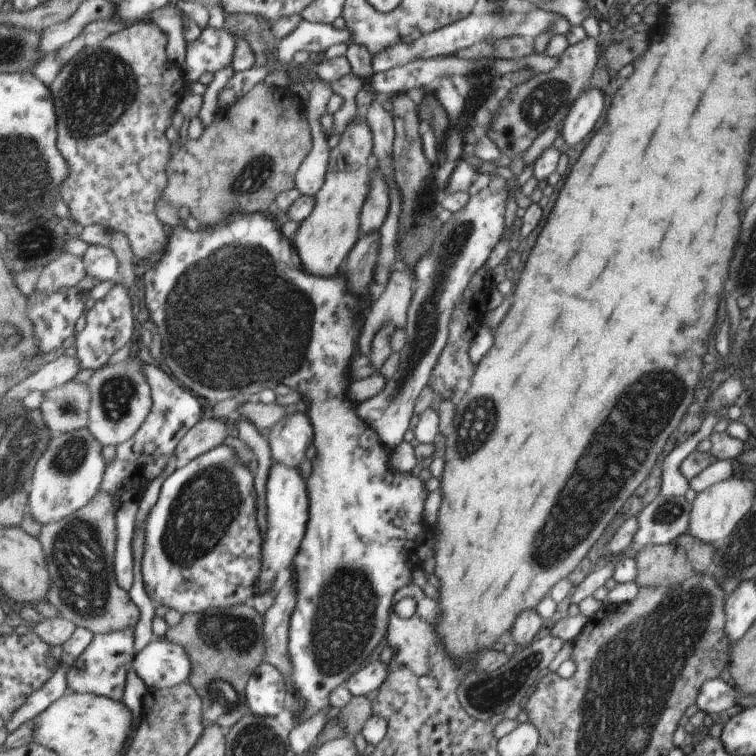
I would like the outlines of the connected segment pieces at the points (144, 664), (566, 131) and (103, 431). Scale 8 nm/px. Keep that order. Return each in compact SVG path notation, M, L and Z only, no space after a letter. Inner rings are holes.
M154 637L135 656L133 666L147 690L167 689L190 680L191 659L179 644Z
M590 87L574 101L564 118L562 136L565 144L574 146L584 140L596 126L604 112L604 93L598 87Z
M130 356L118 364L97 370L90 378L93 390L91 424L88 428L104 446L118 446L126 442L142 426L151 409L151 392L139 372L140 364Z

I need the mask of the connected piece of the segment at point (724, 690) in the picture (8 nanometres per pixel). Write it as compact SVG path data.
M712 679L707 681L700 687L697 706L702 712L710 714L728 713L734 710L733 713L740 709L735 703L736 697L740 695L739 691L732 689L732 686L723 682L722 679Z

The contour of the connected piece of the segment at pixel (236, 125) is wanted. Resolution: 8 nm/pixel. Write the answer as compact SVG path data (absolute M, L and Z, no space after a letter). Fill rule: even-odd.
M263 82L258 85L254 91L249 93L243 100L240 100L236 106L232 106L228 110L227 114L224 114L224 118L220 118L214 121L210 128L206 129L206 132L202 133L201 137L196 139L187 139L187 141L172 155L172 162L169 167L172 167L172 176L169 174L171 182L167 186L163 196L157 202L156 212L159 218L162 219L169 227L174 228L176 225L184 225L180 222L176 211L182 206L186 206L190 210L190 215L194 216L200 225L214 225L218 222L222 222L230 212L246 212L250 213L262 213L266 214L268 210L274 210L275 198L280 193L284 193L287 190L296 190L296 177L300 168L302 168L303 161L310 156L310 152L315 148L315 135L311 127L311 122L307 117L305 110L306 105L301 105L301 94L294 92L290 88L282 88L281 86L268 86Z

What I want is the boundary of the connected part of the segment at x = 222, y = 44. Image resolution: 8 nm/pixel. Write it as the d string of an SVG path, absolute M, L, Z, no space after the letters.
M206 26L198 39L188 43L181 70L186 82L198 81L204 72L217 73L232 66L237 36L233 32Z

